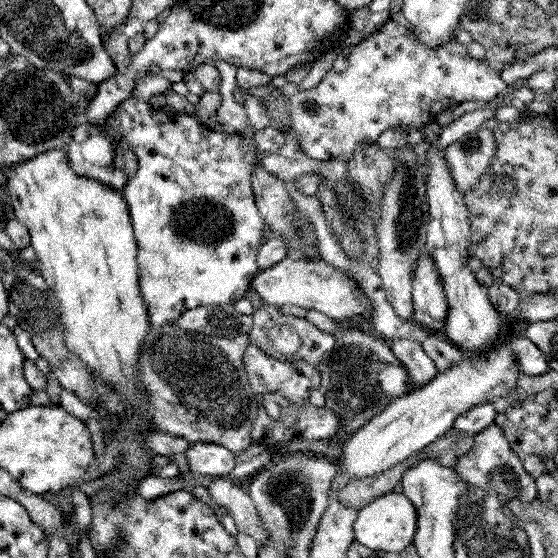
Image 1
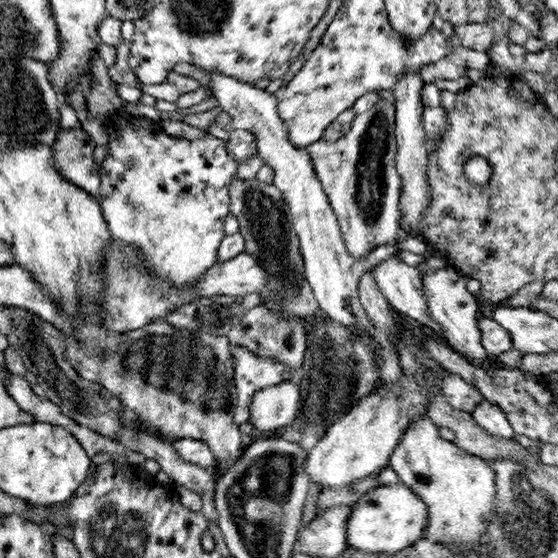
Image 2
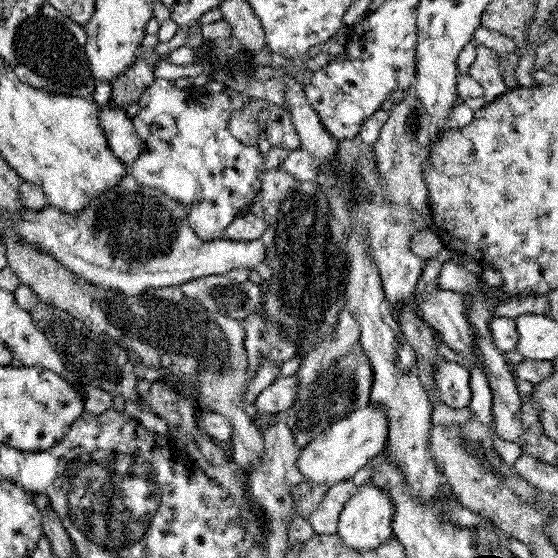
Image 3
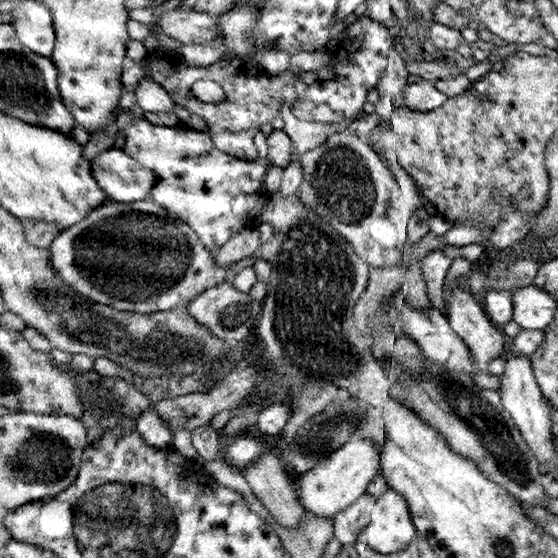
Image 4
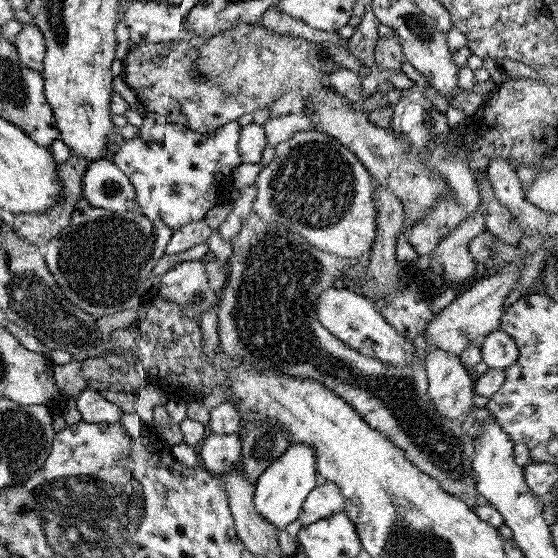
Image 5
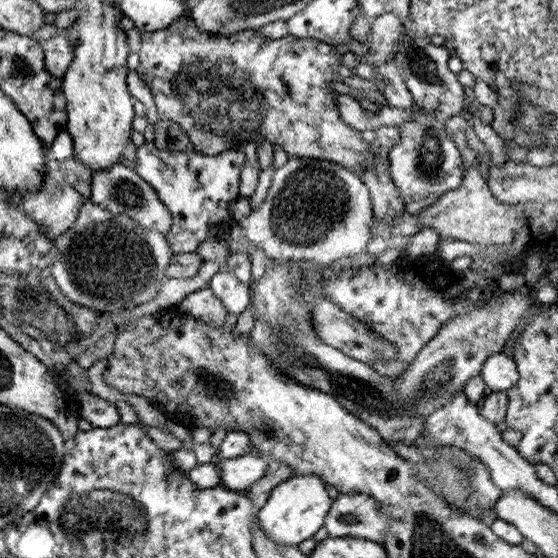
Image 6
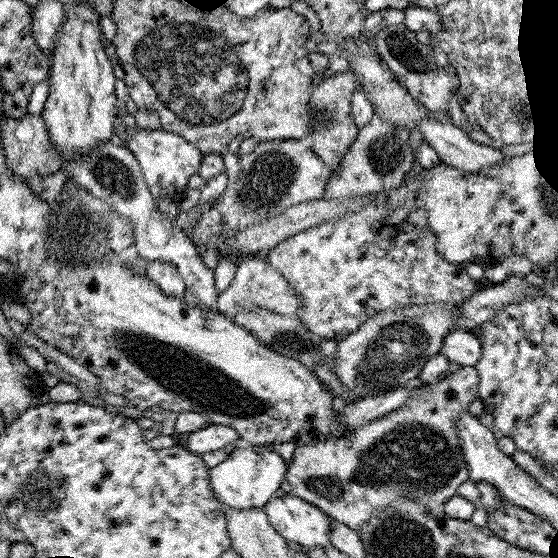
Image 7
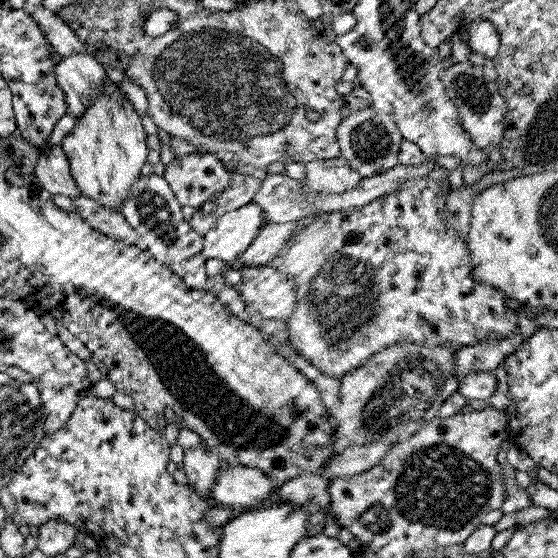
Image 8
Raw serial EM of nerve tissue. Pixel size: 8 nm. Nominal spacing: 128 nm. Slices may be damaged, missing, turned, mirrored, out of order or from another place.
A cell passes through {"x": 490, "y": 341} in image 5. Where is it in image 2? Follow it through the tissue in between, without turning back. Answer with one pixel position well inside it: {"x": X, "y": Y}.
{"x": 532, "y": 332}

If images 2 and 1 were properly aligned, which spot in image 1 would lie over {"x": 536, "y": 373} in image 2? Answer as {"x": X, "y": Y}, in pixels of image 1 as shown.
{"x": 548, "y": 394}

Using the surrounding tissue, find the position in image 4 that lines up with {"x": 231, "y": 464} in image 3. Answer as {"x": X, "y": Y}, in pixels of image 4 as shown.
{"x": 245, "y": 482}

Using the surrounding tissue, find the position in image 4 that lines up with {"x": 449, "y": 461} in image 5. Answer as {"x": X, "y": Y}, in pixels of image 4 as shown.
{"x": 492, "y": 443}

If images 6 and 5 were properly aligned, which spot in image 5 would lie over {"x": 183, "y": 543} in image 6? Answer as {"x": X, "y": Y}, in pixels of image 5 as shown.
{"x": 168, "y": 525}

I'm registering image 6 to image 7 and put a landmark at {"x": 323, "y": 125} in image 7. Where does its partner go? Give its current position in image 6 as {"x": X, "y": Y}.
{"x": 353, "y": 150}

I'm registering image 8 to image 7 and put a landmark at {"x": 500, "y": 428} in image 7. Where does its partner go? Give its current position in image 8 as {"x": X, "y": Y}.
{"x": 527, "y": 459}

